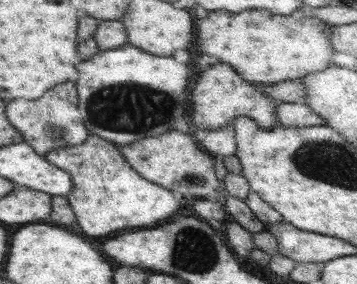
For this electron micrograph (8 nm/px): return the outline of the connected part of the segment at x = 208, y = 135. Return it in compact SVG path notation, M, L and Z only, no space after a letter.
M231 123L220 130L198 130L191 128L189 135L197 140L206 153L217 158L233 156L236 152L234 127Z

